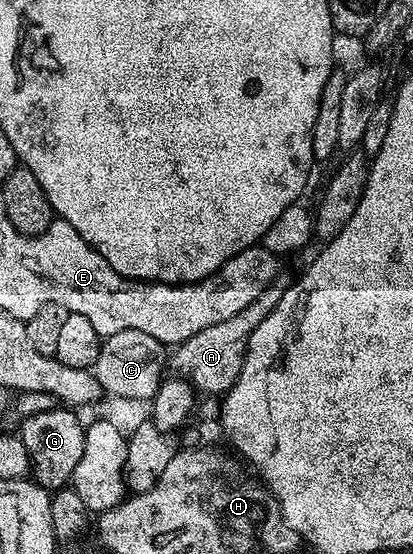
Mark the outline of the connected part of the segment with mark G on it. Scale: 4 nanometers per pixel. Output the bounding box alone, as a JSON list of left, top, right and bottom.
[19,407,85,491]

